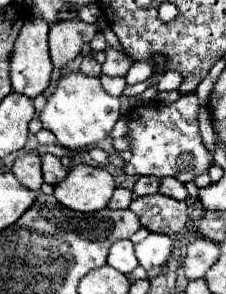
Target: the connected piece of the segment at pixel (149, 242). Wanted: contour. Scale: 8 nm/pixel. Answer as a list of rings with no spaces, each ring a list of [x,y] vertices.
[[[156,232],[136,246],[136,258],[140,266],[146,270],[166,264],[170,254],[172,254],[172,238],[156,234]]]

